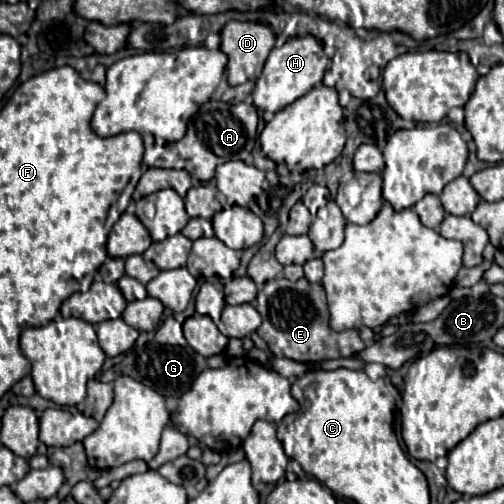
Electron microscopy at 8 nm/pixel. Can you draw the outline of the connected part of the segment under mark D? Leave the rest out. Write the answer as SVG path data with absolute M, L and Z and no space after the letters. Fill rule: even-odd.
M228 21L224 25L224 29L220 31L222 37L222 45L220 49L228 55L228 83L230 85L242 85L244 81L250 79L258 79L264 67L264 61L268 57L268 53L274 47L276 35L268 25L262 23L250 23L250 21Z

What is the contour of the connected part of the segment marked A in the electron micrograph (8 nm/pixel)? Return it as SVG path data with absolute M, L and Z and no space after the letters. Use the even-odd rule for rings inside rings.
M210 99L206 101L198 113L188 123L188 133L174 143L156 145L152 135L144 135L144 165L146 167L170 167L170 169L184 169L198 181L206 183L214 177L214 169L230 159L242 159L246 161L254 149L256 143L256 125L258 115L256 107L250 103L240 103L236 107Z

